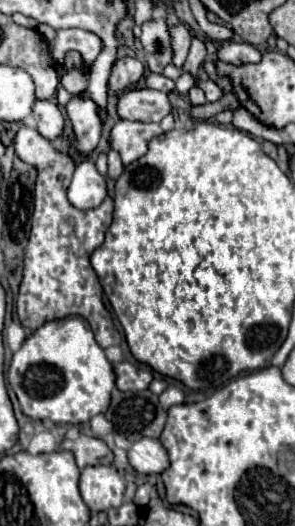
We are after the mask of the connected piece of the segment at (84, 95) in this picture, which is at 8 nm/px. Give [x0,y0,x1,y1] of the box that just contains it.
[67,91,101,155]

